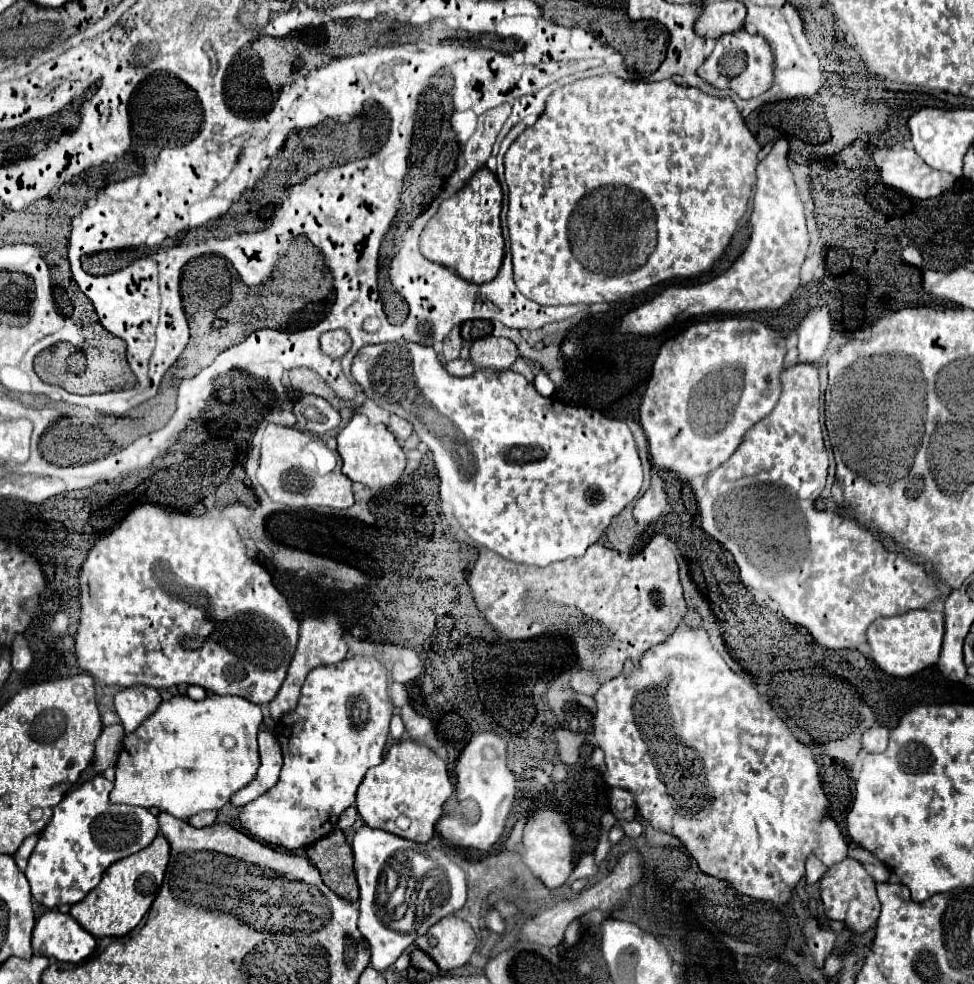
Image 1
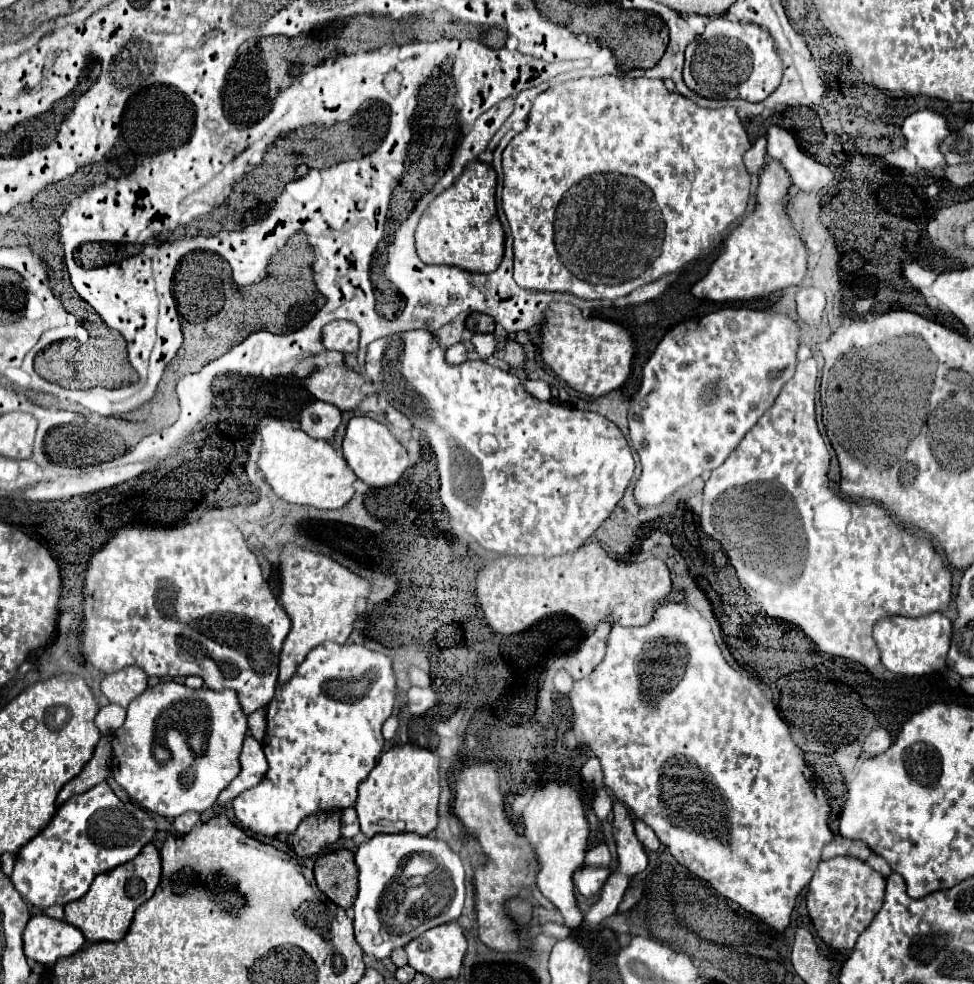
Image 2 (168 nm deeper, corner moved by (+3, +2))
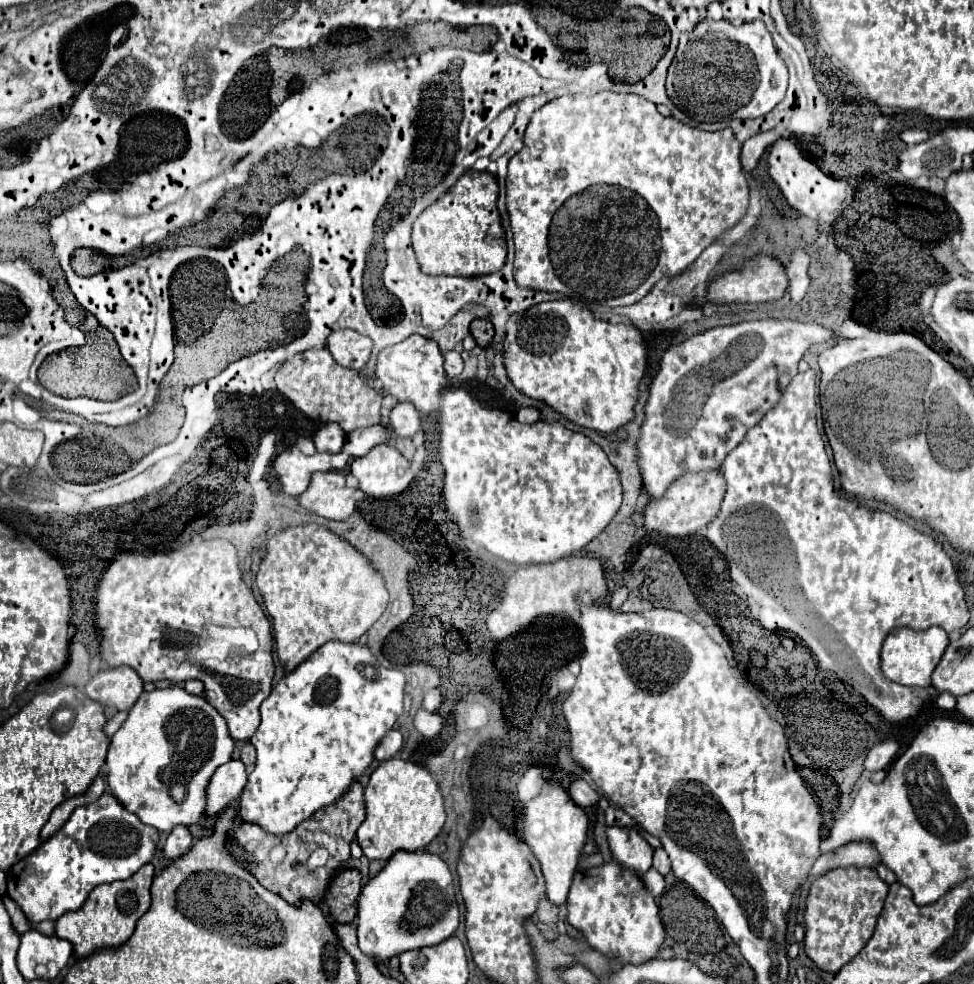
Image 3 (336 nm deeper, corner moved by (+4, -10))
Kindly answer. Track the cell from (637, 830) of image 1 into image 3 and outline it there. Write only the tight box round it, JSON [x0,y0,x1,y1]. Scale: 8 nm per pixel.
[653,849,671,875]

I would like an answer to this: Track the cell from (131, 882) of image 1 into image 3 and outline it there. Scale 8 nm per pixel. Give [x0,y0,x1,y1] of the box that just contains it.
[55,863,153,957]

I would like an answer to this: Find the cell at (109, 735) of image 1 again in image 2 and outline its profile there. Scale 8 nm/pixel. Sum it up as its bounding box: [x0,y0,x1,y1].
[56,737,112,807]

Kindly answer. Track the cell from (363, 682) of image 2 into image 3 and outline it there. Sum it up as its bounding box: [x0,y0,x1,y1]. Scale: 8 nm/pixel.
[239,641,405,835]

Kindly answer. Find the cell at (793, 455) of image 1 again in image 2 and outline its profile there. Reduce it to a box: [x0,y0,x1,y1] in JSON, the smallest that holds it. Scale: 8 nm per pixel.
[700,357,952,669]

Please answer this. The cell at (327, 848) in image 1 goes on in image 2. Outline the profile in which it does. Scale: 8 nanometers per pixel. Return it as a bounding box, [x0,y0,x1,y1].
[314,849,358,909]

